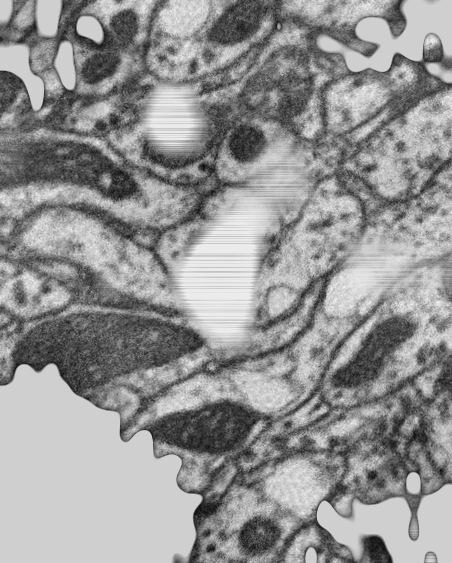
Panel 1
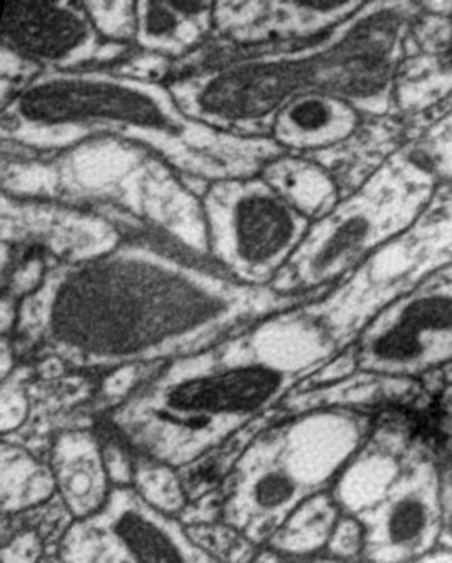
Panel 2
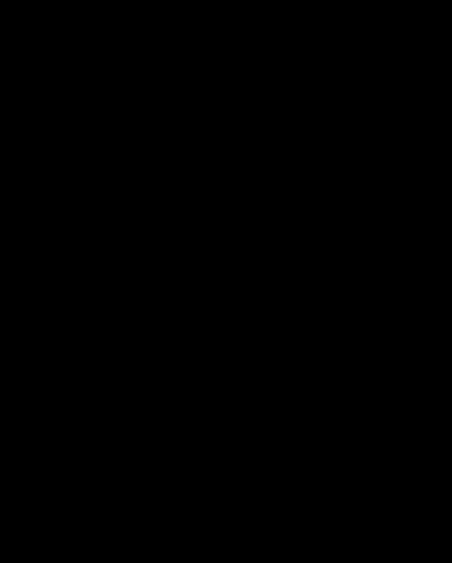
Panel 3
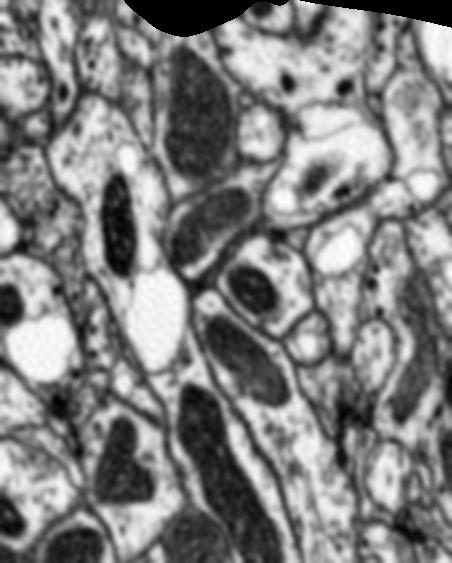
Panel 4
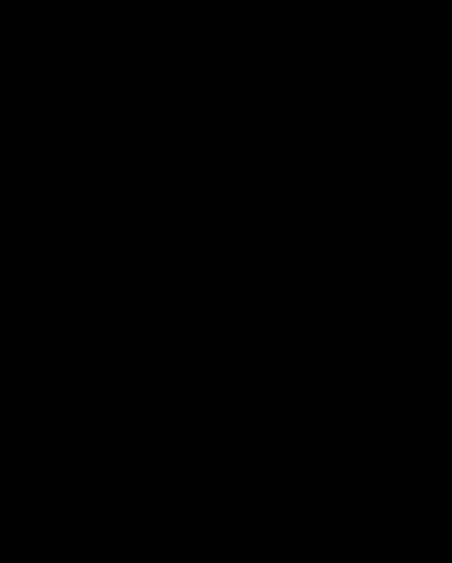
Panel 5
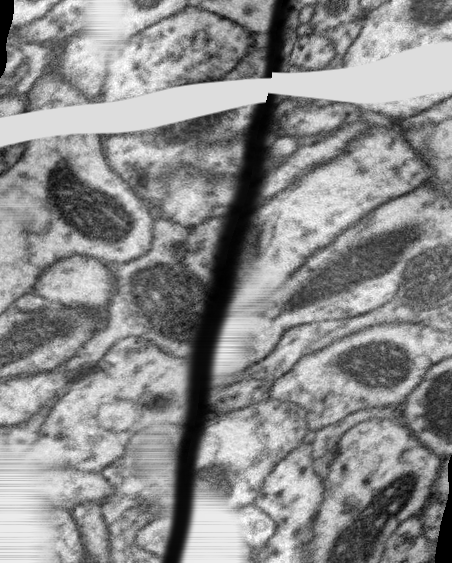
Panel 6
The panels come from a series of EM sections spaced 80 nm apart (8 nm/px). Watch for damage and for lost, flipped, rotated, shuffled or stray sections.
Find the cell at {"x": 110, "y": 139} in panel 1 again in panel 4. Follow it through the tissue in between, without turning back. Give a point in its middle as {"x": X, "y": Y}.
{"x": 409, "y": 401}

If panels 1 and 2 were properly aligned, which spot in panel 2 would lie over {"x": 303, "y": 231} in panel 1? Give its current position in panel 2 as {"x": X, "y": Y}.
{"x": 360, "y": 203}

